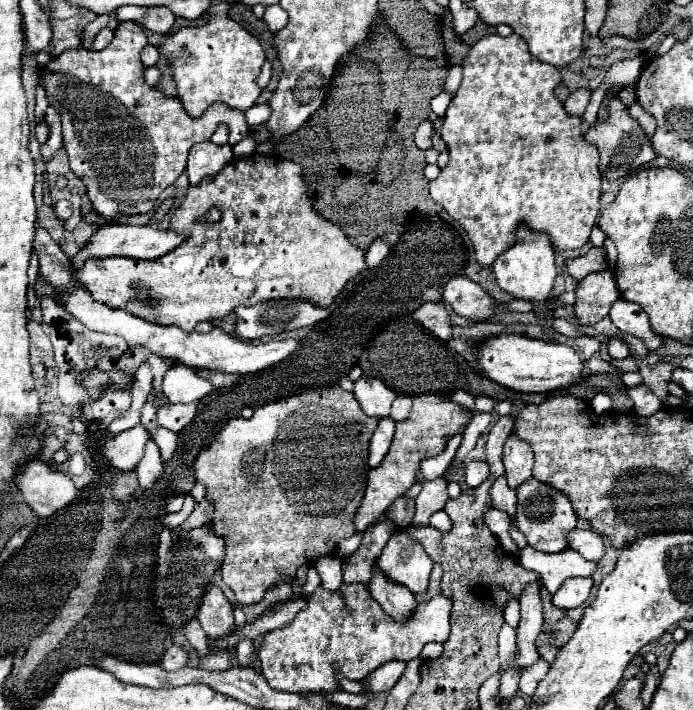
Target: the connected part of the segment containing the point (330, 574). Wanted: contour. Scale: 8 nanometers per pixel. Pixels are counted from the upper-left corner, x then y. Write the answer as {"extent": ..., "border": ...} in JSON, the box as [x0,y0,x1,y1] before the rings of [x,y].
{"extent":[316,555,342,591],"border":[[[324,555],[318,563],[316,563],[316,571],[320,573],[322,585],[330,591],[336,591],[342,583],[342,559],[336,555]]]}

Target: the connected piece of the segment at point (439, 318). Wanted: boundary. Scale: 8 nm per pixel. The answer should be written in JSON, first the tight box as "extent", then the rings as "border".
{"extent":[412,303,452,341],"border":[[[424,303],[412,313],[412,319],[424,325],[438,339],[442,341],[452,339],[452,321],[450,321],[450,313],[446,311],[444,303]]]}

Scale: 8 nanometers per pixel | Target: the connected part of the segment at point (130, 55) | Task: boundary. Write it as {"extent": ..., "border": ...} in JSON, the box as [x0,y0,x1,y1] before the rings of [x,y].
{"extent":[38,21,248,217],"border":[[[126,21],[118,25],[106,49],[98,53],[66,49],[38,71],[50,105],[62,117],[70,169],[84,181],[94,209],[104,217],[148,213],[158,195],[184,171],[190,147],[210,139],[220,123],[230,127],[230,145],[248,135],[242,111],[232,111],[224,103],[212,103],[200,119],[192,119],[186,115],[180,99],[148,85],[144,81],[146,67],[140,59],[146,45],[148,37],[142,27]]]}

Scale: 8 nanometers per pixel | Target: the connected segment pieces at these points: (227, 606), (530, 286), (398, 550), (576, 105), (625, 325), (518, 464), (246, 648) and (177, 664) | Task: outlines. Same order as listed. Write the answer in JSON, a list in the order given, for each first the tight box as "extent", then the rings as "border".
[{"extent":[198,585,236,641],"border":[[[216,585],[208,587],[202,597],[198,621],[206,631],[208,641],[226,639],[226,635],[232,635],[232,629],[236,629],[234,605],[226,599],[226,595]]]},{"extent":[492,225,556,317],"border":[[[518,225],[516,229],[516,243],[498,255],[498,259],[492,263],[492,271],[496,275],[498,285],[512,293],[516,299],[530,299],[534,303],[540,303],[536,307],[536,313],[540,317],[548,315],[548,309],[542,305],[546,299],[550,299],[550,289],[556,277],[556,267],[554,267],[554,247],[548,239],[548,233],[532,231],[528,225]]]},{"extent":[378,529,434,593],"border":[[[408,529],[394,531],[378,559],[378,567],[386,573],[386,577],[406,585],[412,593],[426,591],[432,565],[434,563],[426,555],[424,547],[412,539]]]},{"extent":[564,89,592,117],"border":[[[576,89],[568,101],[564,103],[564,109],[568,115],[574,115],[574,117],[582,117],[586,107],[590,105],[590,97],[592,97],[592,89]]]},{"extent":[610,299,660,351],"border":[[[618,299],[610,309],[610,319],[620,331],[644,339],[646,347],[650,351],[654,351],[660,345],[660,337],[650,329],[644,315],[646,313],[640,309],[638,303],[630,303],[624,299]]]},{"extent":[504,435,534,489],"border":[[[510,435],[504,445],[504,469],[508,477],[508,485],[512,489],[518,489],[524,481],[532,477],[532,465],[534,465],[534,453],[530,445],[516,435]]]},{"extent":[237,639,261,673],"border":[[[243,639],[237,645],[237,659],[239,666],[250,667],[256,669],[258,673],[261,673],[261,662],[253,653],[252,641],[249,639]]]},{"extent":[160,645,190,671],"border":[[[172,645],[172,647],[164,653],[160,665],[162,665],[166,671],[176,671],[176,669],[186,667],[188,659],[190,659],[190,653],[188,653],[184,647],[180,647],[180,645]]]}]

